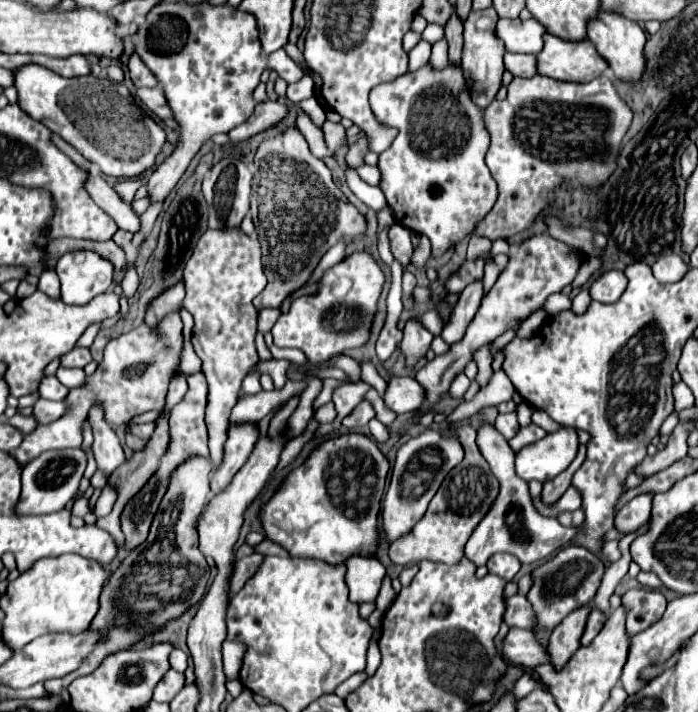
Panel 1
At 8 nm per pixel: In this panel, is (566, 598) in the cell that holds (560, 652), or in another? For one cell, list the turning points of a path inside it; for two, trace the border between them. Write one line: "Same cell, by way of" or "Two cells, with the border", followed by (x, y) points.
Two cells, with the border (552, 630), (567, 615), (570, 615), (571, 611), (575, 611), (575, 609), (593, 602)

